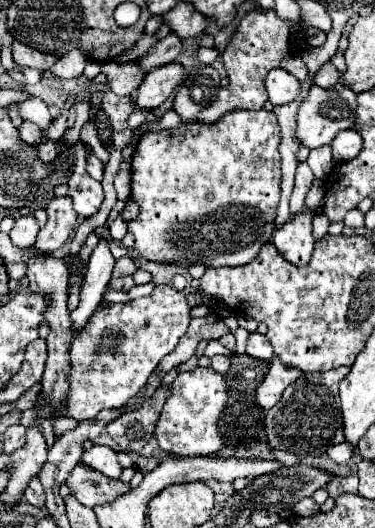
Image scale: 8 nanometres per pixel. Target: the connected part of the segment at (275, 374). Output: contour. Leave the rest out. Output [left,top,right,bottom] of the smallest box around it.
[257,355,301,411]

